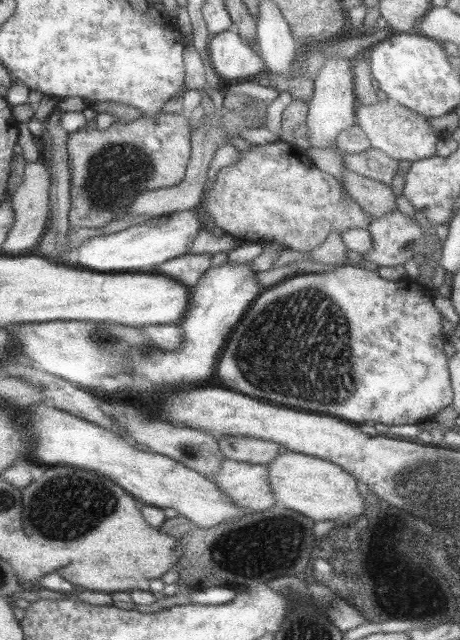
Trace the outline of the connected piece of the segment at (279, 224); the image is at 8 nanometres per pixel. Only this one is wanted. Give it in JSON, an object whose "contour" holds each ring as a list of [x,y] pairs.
{"contour":[[[278,139],[264,146],[250,145],[248,151],[239,154],[239,160],[220,169],[216,181],[208,187],[206,195],[203,196],[203,205],[207,212],[202,210],[201,215],[203,221],[207,221],[207,215],[211,215],[215,226],[223,228],[227,234],[241,238],[243,244],[279,242],[295,251],[311,252],[320,246],[331,232],[341,235],[350,227],[368,229],[372,222],[371,217],[350,198],[345,186],[341,185],[335,176],[319,170],[303,149]]]}

